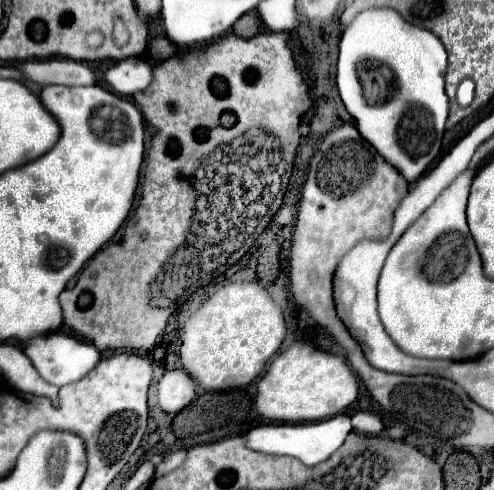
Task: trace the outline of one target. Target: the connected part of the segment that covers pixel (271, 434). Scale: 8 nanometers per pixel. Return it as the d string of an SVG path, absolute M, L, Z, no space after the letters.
M336 414L328 420L320 420L314 424L264 424L256 426L248 432L242 434L244 446L248 450L260 452L260 454L272 454L272 456L292 456L298 458L304 466L314 468L316 464L322 464L328 460L346 440L348 432L352 430L350 426L350 416L346 414Z

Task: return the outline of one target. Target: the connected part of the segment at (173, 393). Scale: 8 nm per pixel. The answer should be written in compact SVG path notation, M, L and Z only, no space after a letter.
M170 370L158 382L158 404L168 414L178 414L196 398L196 382L184 370Z

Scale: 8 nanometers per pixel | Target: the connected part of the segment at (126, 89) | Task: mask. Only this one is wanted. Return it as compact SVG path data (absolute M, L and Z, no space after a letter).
M124 58L102 74L102 82L120 96L130 96L144 90L152 80L152 70L140 58Z

